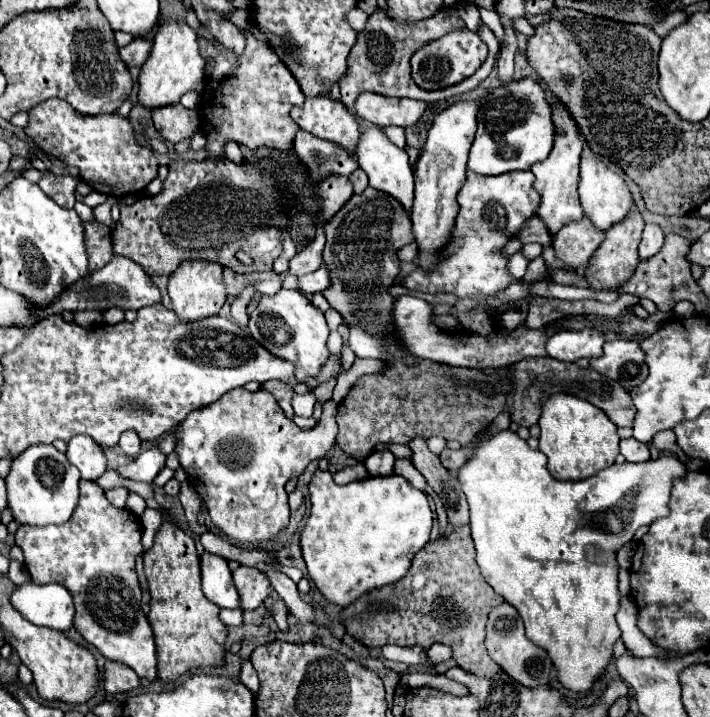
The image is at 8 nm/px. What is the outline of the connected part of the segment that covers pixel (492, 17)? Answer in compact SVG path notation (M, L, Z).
M477 7L480 12L483 23L494 33L500 43L503 43L504 29L501 25L500 18L494 10L487 10Z

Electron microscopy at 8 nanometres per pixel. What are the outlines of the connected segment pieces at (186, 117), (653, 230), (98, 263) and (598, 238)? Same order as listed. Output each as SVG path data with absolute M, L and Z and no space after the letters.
M182 104L154 108L152 120L156 130L162 134L162 138L172 144L190 138L200 126L198 114L194 110L186 110Z
M646 224L640 242L640 260L654 256L664 244L664 232L658 224Z
M100 222L86 224L86 246L88 246L90 268L100 270L102 266L106 266L114 256L110 228Z
M582 216L582 220L566 224L552 236L552 248L564 266L572 270L586 270L592 254L600 248L604 238L606 232L596 230L596 226L592 226L588 218Z

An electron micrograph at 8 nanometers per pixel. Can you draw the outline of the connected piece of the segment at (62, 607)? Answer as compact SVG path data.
M30 582L18 586L10 602L26 620L36 626L48 626L62 632L74 626L74 602L70 592L60 584L38 586Z

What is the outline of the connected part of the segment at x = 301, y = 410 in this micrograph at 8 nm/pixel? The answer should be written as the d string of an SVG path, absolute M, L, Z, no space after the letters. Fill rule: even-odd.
M312 392L302 394L302 396L300 394L292 396L292 408L294 408L296 416L312 416L314 402L316 402L316 396Z

